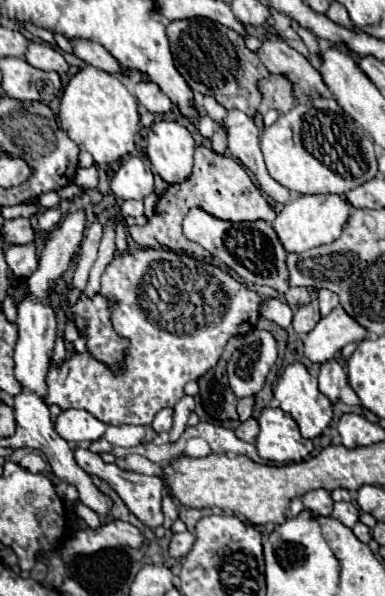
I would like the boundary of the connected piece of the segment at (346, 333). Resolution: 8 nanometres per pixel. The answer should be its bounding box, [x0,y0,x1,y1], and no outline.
[302,306,368,364]

